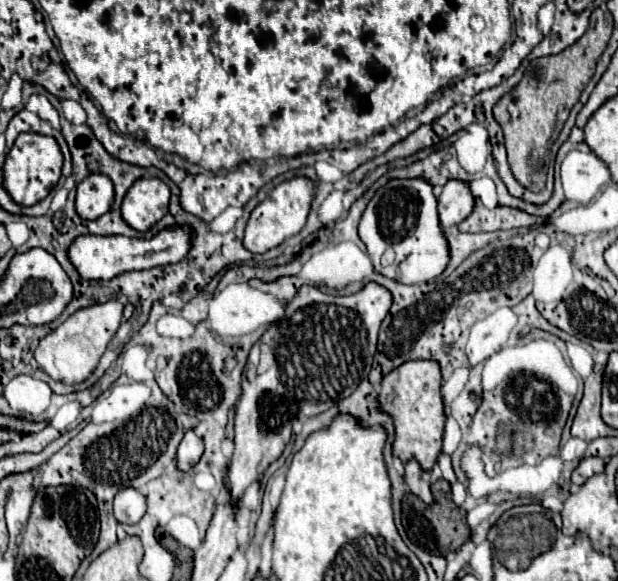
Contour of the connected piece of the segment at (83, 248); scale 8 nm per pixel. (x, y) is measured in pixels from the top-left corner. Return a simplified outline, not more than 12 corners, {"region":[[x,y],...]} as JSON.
{"region":[[166,227],[152,239],[78,237],[68,255],[80,277],[178,263],[192,227]]}

